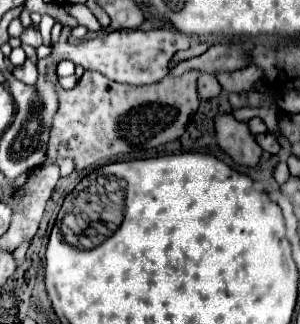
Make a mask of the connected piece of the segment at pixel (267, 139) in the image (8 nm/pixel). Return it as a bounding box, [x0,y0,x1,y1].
[256,133,280,155]

